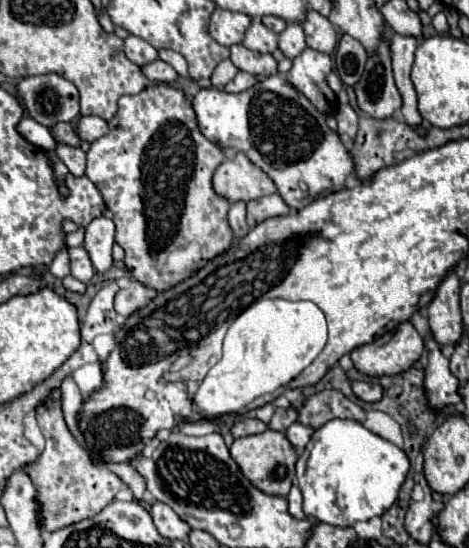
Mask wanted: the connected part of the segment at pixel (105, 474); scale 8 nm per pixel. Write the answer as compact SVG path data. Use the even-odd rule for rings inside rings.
M53 389L47 399L37 407L37 421L45 435L45 451L39 455L37 463L29 465L25 473L39 489L39 503L41 503L41 525L47 531L57 531L61 527L79 523L97 515L109 503L115 501L115 495L121 489L129 489L115 473L107 467L97 465L91 461L89 453L75 441L71 431L65 425L63 409L61 409L61 391Z

